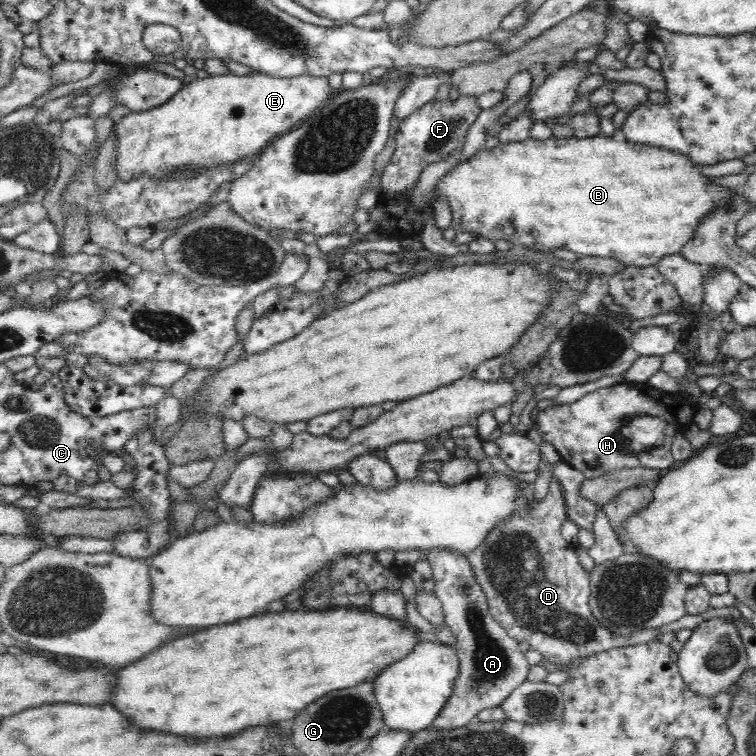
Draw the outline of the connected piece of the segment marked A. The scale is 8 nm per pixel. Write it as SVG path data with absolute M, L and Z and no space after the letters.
M434 548L428 552L427 559L433 570L435 595L442 603L445 624L457 638L454 647L459 658L459 675L448 702L428 728L448 732L468 726L484 709L501 706L520 684L528 681L531 666L525 653L520 651L520 643L489 612L488 597L476 581L470 559L449 548Z

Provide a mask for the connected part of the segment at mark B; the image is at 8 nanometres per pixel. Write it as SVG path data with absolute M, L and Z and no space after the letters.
M601 134L590 138L556 138L552 136L544 141L528 138L524 142L499 143L495 148L488 149L484 147L478 150L476 154L460 161L438 180L435 187L435 195L422 206L410 203L410 194L412 194L413 188L402 193L388 193L381 190L377 204L371 209L369 220L374 222L376 226L373 230L384 232L384 234L388 234L392 238L402 240L402 238L408 238L408 236L420 236L420 232L422 232L424 224L428 222L430 214L434 213L434 202L440 200L438 196L442 194L444 200L448 200L448 206L450 206L450 210L453 213L452 226L456 233L469 232L474 237L482 236L482 238L488 238L493 243L498 242L498 240L508 240L508 242L515 243L521 247L543 252L553 251L556 248L567 248L579 256L612 257L623 262L626 266L646 267L655 265L661 258L664 258L664 255L680 253L686 241L693 237L694 230L698 228L700 219L710 211L717 209L720 205L729 203L734 191L721 185L712 185L712 183L708 183L708 179L710 178L698 173L696 164L690 162L687 156L679 152L654 146L638 145L634 142L626 141L622 137L612 138Z

